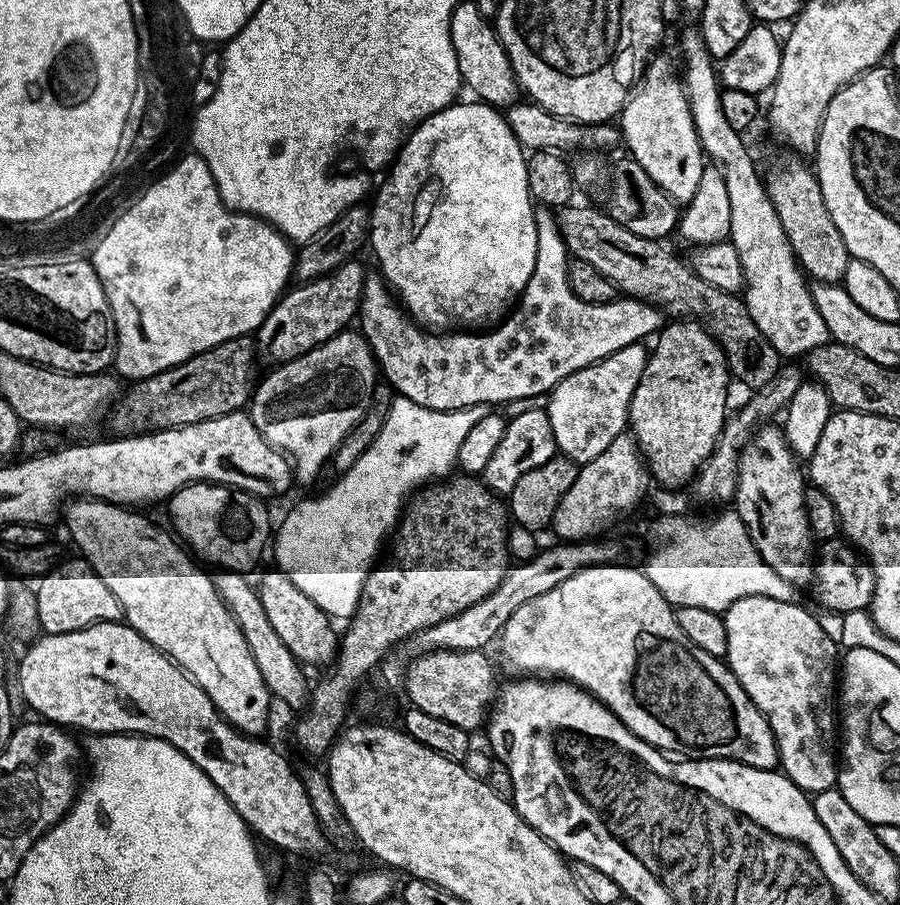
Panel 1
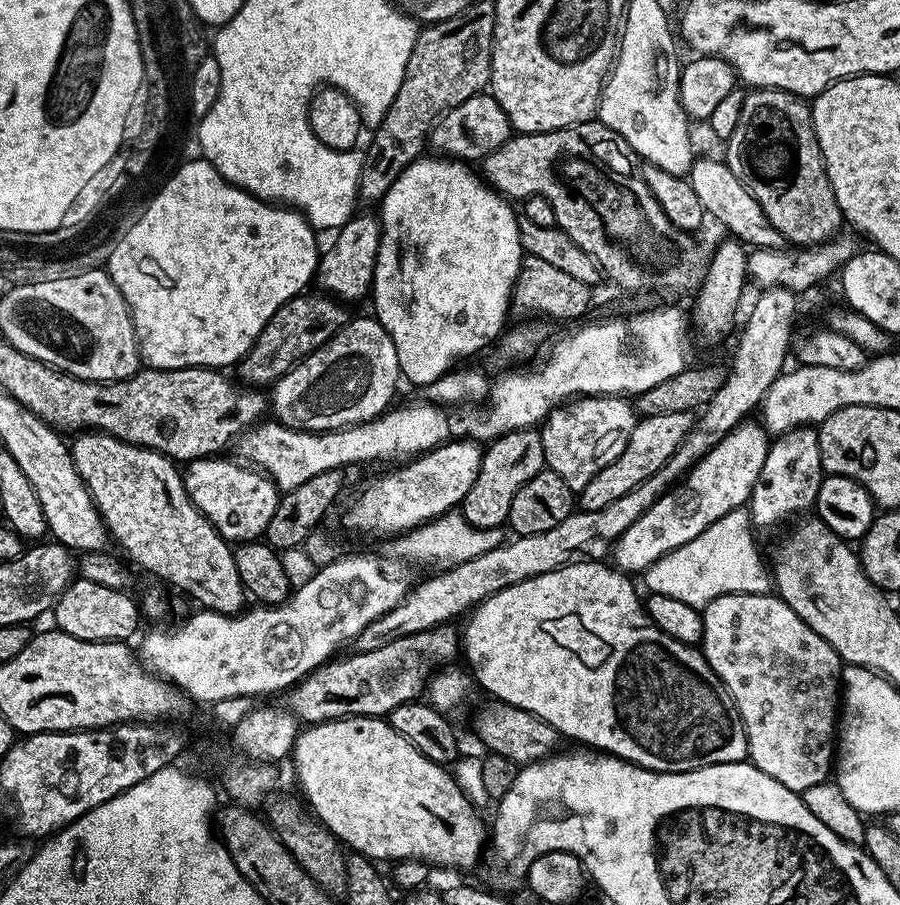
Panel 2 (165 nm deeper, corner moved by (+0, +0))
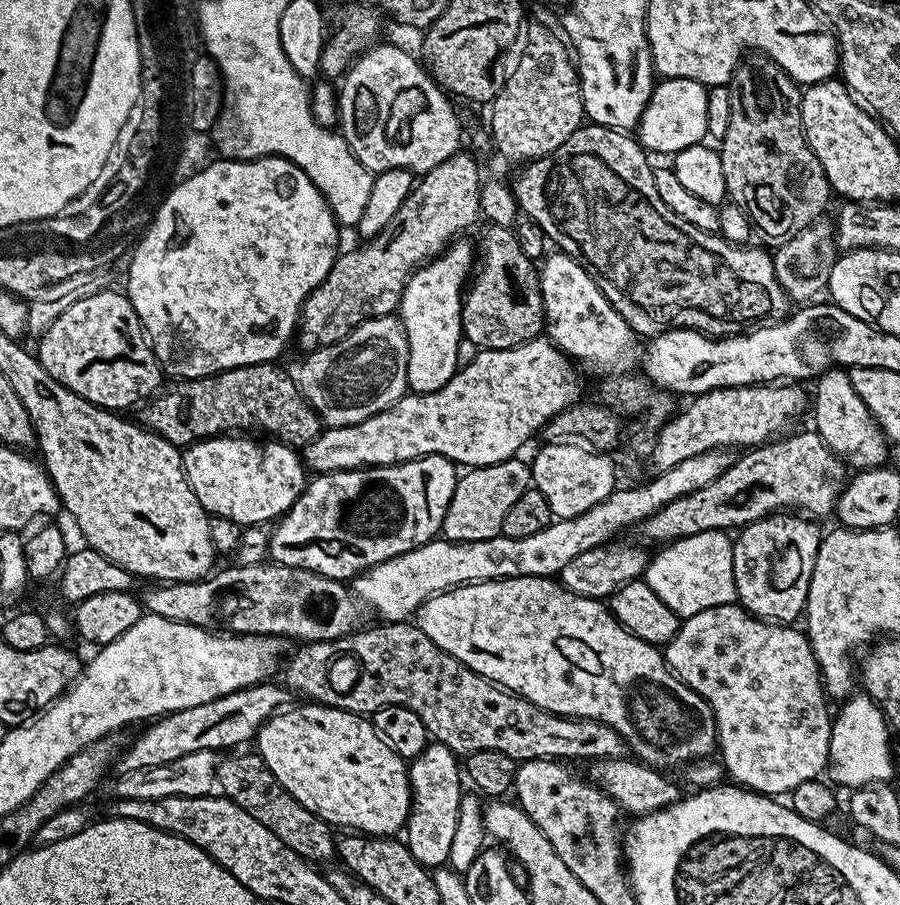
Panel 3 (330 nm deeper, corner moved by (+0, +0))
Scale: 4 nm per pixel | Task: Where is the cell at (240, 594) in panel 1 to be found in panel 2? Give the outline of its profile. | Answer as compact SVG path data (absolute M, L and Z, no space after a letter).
M85 430L73 440L70 451L74 466L96 503L109 537L120 543L123 555L193 596L201 609L237 615L245 607L246 593L238 578L233 549L192 505L177 465L161 452L139 448L104 432Z

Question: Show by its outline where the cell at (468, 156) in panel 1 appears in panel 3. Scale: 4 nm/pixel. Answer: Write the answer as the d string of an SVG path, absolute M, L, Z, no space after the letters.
M457 239L434 260L421 264L406 282L398 319L408 339L407 384L415 395L437 392L450 380L460 364L462 293L474 272L474 248Z

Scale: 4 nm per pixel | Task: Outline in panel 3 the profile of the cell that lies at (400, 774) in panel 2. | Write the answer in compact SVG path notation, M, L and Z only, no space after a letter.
M304 702L301 708L295 706L289 707L287 710L281 710L272 716L260 727L259 732L254 737L255 751L259 753L264 764L274 774L274 778L285 788L290 795L298 802L310 810L318 818L324 819L328 825L335 826L340 830L355 830L357 833L367 837L387 837L392 838L397 835L396 831L403 829L408 823L408 814L412 806L412 786L408 783L408 764L398 754L394 754L394 750L390 750L390 746L386 746L386 742L382 742L382 738L374 730L371 719L365 718L359 712L347 712L341 708L329 708L323 704L315 702Z

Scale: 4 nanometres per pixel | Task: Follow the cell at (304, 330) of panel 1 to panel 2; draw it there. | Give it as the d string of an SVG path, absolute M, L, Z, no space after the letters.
M356 214L338 229L335 236L336 241L328 249L323 249L314 277L315 283L320 283L325 293L331 294L341 302L360 300L363 296L365 299L372 290L380 245L380 221L375 215Z

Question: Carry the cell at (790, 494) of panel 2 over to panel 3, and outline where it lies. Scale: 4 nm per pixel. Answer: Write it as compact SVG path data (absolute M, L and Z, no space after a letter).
M800 514L763 516L735 533L733 574L736 599L753 616L791 625L801 619L808 602L810 578L818 554L821 533L811 519Z

